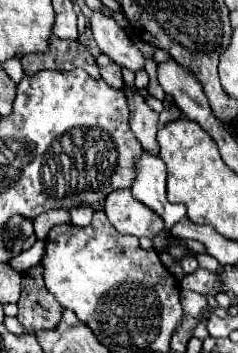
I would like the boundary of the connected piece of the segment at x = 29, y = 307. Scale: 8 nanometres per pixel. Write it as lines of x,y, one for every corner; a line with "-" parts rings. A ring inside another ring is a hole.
33,290
27,298
23,298
23,304
19,306
17,320
23,324
27,334
37,334
39,330
53,330
59,320
63,308
49,296
49,292
43,290

